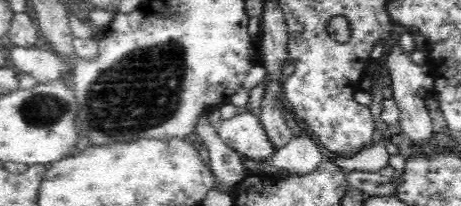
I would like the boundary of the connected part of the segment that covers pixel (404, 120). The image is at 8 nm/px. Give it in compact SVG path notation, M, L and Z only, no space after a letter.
M395 42L394 48L387 57L387 67L392 80L391 97L397 102L400 107L399 124L403 131L403 136L410 138L414 143L419 145L422 142L428 142L432 136L432 118L428 115L425 99L418 96L418 90L424 88L426 90L434 89L434 79L432 78L433 70L428 65L419 66L415 64L408 54L405 54L398 42Z

